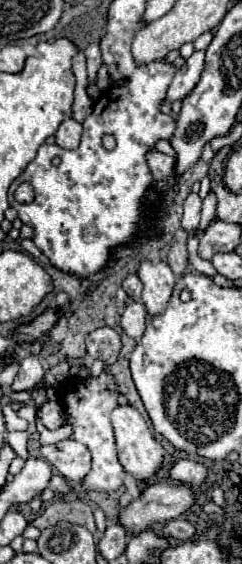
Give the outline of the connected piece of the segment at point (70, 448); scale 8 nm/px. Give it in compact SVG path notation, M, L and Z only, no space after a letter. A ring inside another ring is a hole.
M63 439L55 445L41 445L39 453L71 483L83 481L91 469L89 449L75 439Z

